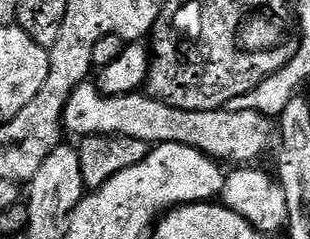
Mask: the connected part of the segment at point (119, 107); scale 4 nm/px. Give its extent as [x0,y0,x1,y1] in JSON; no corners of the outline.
[63,83,273,163]

